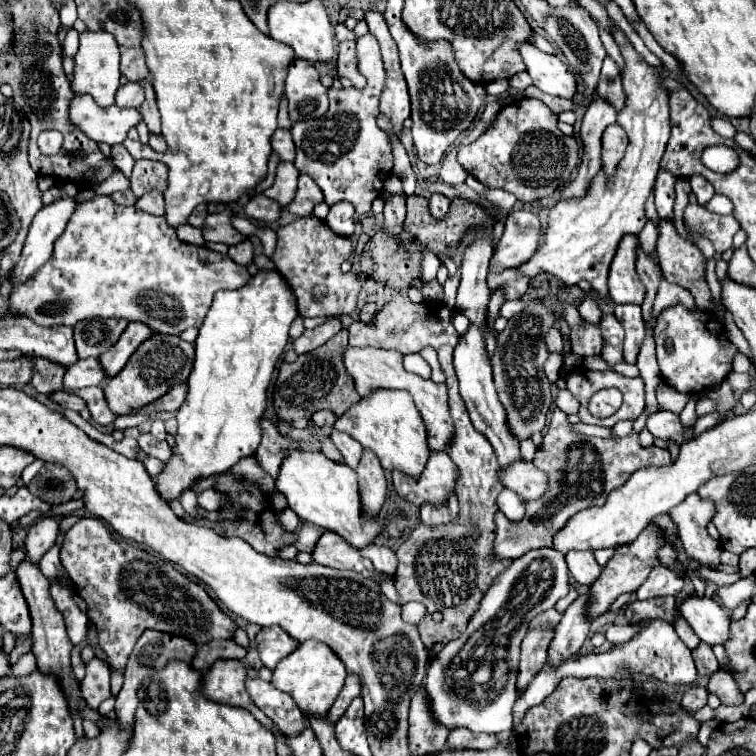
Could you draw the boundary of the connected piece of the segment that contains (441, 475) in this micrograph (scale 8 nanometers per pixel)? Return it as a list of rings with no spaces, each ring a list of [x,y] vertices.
[[[429,450],[429,462],[421,472],[421,478],[407,478],[399,470],[393,470],[395,490],[409,502],[421,506],[423,502],[441,504],[447,500],[449,492],[455,488],[457,468],[447,458],[445,452]]]

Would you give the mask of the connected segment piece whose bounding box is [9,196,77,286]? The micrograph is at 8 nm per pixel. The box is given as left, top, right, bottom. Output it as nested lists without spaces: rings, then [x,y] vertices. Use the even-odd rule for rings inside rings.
[[[63,196],[59,202],[43,206],[37,212],[23,246],[23,254],[19,262],[13,266],[13,272],[9,278],[13,286],[19,286],[21,282],[27,282],[29,278],[33,278],[33,274],[51,258],[53,244],[63,234],[75,206],[77,206],[75,198]]]

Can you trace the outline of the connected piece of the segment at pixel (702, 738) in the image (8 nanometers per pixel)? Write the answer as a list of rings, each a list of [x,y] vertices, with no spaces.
[[[711,718],[711,720],[707,720],[707,722],[701,722],[701,728],[699,728],[699,732],[697,732],[699,742],[701,742],[701,744],[707,744],[711,732],[713,732],[715,728],[719,728],[719,724],[721,724],[719,718]]]

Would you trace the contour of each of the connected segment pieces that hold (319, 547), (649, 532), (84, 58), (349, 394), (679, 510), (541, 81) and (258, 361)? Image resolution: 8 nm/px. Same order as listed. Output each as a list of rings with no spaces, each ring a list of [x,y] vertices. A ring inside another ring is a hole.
[[[331,530],[323,532],[323,536],[317,540],[315,550],[311,552],[313,562],[339,568],[339,570],[355,570],[361,572],[365,578],[371,578],[371,574],[363,566],[363,558],[355,546],[349,546],[339,534],[333,534]]]
[[[651,524],[647,526],[641,536],[631,542],[631,544],[623,544],[623,546],[617,546],[615,548],[615,554],[613,558],[601,568],[601,576],[597,578],[597,582],[593,582],[591,586],[591,594],[593,594],[593,608],[591,608],[591,616],[597,618],[601,614],[607,612],[607,608],[611,606],[611,602],[621,596],[621,594],[627,594],[627,592],[635,592],[643,582],[645,578],[649,576],[649,572],[655,568],[655,566],[661,566],[661,560],[659,560],[659,548],[663,548],[665,544],[665,530],[663,528],[657,528],[657,524]]]
[[[85,30],[83,34],[79,34],[79,50],[75,54],[75,70],[71,78],[71,88],[81,94],[91,94],[99,106],[111,106],[115,102],[119,78],[121,78],[119,46],[115,38],[105,30],[99,30],[99,32]]]
[[[341,330],[317,350],[299,356],[291,364],[283,362],[279,366],[279,374],[273,386],[273,408],[279,420],[285,420],[293,428],[307,428],[313,412],[327,408],[333,410],[337,416],[341,416],[353,402],[361,398],[355,392],[353,380],[341,362],[341,352],[345,350],[345,346],[347,346],[347,330]]]
[[[689,494],[679,506],[671,512],[673,522],[677,524],[679,540],[685,548],[685,554],[699,566],[721,566],[721,546],[707,534],[707,524],[715,514],[711,500],[701,500],[697,494]]]
[[[519,42],[517,50],[527,66],[527,72],[533,84],[553,96],[573,98],[575,94],[575,76],[567,64],[563,64],[555,54],[541,52],[529,42]]]
[[[257,270],[257,274],[253,274],[245,286],[237,290],[219,290],[215,294],[195,340],[195,364],[187,378],[189,390],[177,412],[179,426],[173,458],[157,476],[157,490],[167,502],[179,498],[181,490],[191,488],[197,478],[225,472],[241,458],[255,454],[261,442],[259,418],[267,406],[267,386],[271,382],[275,364],[287,346],[289,326],[297,314],[297,298],[293,298],[293,290],[289,290],[289,284],[277,270]]]

